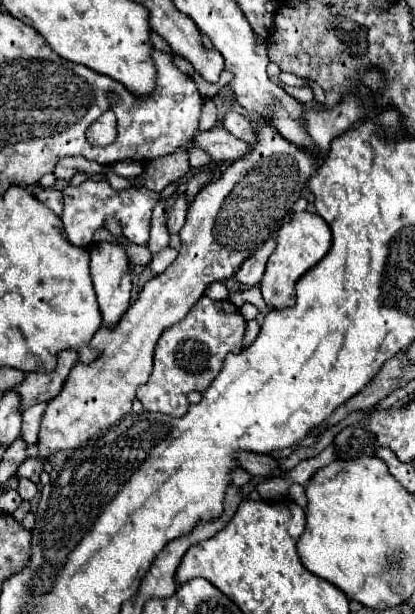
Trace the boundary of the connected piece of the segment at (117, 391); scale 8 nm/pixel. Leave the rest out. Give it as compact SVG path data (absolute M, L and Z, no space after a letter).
M260 122L258 142L250 156L228 166L218 180L196 194L180 232L182 248L172 266L144 284L136 302L130 304L114 330L102 326L94 334L90 344L100 348L102 356L92 364L76 364L62 392L48 402L38 434L38 458L48 458L58 450L80 448L88 440L100 438L132 410L136 388L150 378L154 346L160 334L190 312L208 284L234 276L242 262L280 230L282 220L320 164L310 152L284 140L270 124Z

